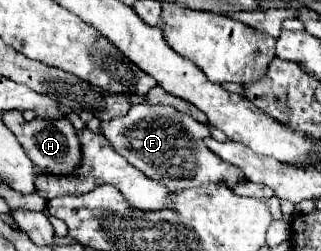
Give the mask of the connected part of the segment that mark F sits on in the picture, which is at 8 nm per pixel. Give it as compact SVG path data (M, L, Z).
M143 103L133 105L127 115L101 123L101 135L105 135L109 145L133 167L137 167L149 179L163 183L169 191L183 191L203 183L225 183L229 189L233 189L245 181L239 167L223 161L203 143L207 137L211 137L209 127L195 121L191 115L179 113L175 107Z

